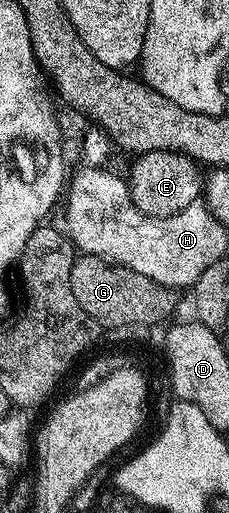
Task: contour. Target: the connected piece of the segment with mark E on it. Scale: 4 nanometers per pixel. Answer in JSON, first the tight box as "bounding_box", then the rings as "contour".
{"bounding_box":[126,149,202,217],"contour":[[[155,149],[149,153],[139,154],[135,158],[132,170],[126,173],[130,199],[138,211],[147,217],[169,217],[178,215],[190,203],[201,200],[202,173],[201,166],[185,153],[175,153],[169,149]]]}

